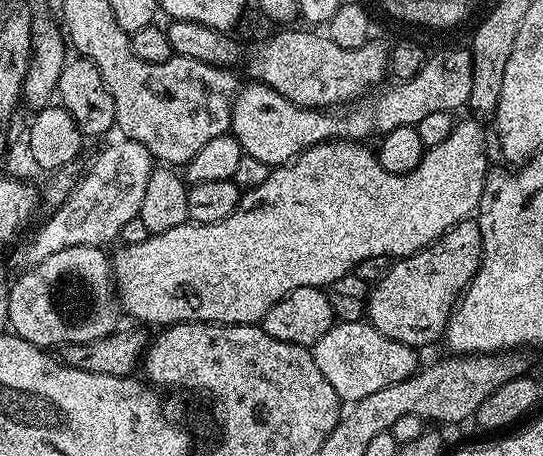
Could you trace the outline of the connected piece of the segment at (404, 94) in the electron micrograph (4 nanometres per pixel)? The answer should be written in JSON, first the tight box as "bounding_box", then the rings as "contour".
{"bounding_box":[231,49,473,168],"contour":[[[468,49],[445,50],[442,54],[430,57],[423,64],[423,68],[413,78],[398,81],[397,86],[386,85],[378,89],[372,96],[364,100],[358,100],[344,108],[306,108],[291,104],[279,92],[275,92],[270,86],[265,86],[256,80],[250,81],[250,86],[242,85],[232,99],[233,115],[231,116],[231,133],[240,144],[244,153],[255,156],[255,160],[263,160],[270,168],[276,168],[289,163],[299,157],[307,148],[311,148],[320,142],[330,140],[369,140],[374,136],[380,136],[391,132],[400,126],[416,126],[423,116],[430,112],[457,112],[460,106],[464,107],[471,96],[471,80],[473,79],[473,55]]]}

